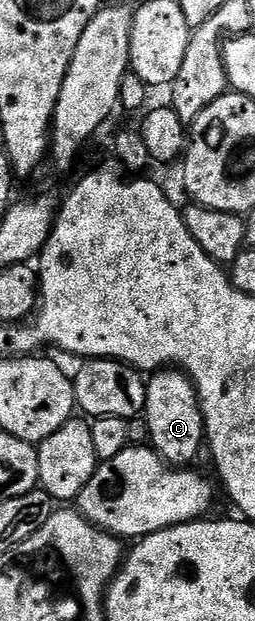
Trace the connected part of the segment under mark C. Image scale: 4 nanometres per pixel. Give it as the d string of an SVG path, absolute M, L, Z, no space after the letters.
M160 370L147 380L143 419L149 426L150 447L172 466L191 466L205 448L203 411L195 383L182 370Z

